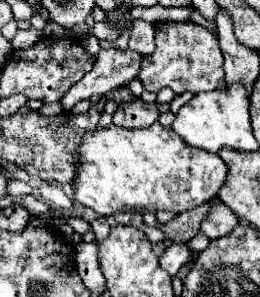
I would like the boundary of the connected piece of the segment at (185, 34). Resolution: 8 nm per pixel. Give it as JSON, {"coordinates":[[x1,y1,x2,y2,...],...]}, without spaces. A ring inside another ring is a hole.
{"coordinates":[[165,22,156,23,155,42,157,48,151,56,143,57,137,80,149,92,159,92,161,88,169,86,175,94,183,92,203,92,203,90,217,90,225,88,223,80,223,54,217,44,217,36,203,26,193,22]]}

